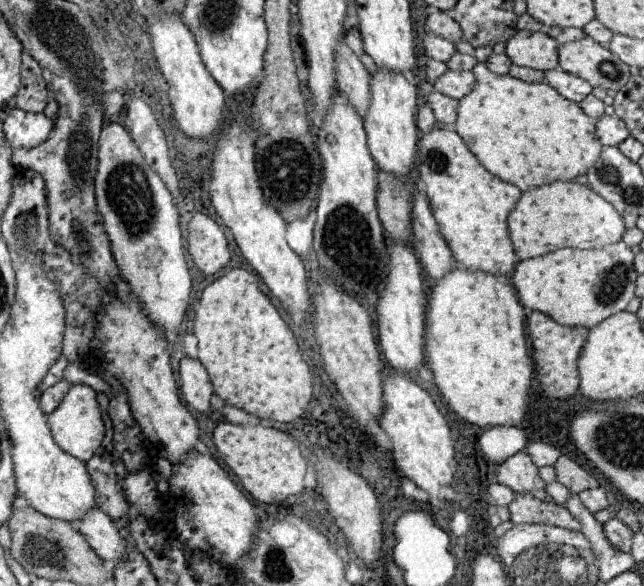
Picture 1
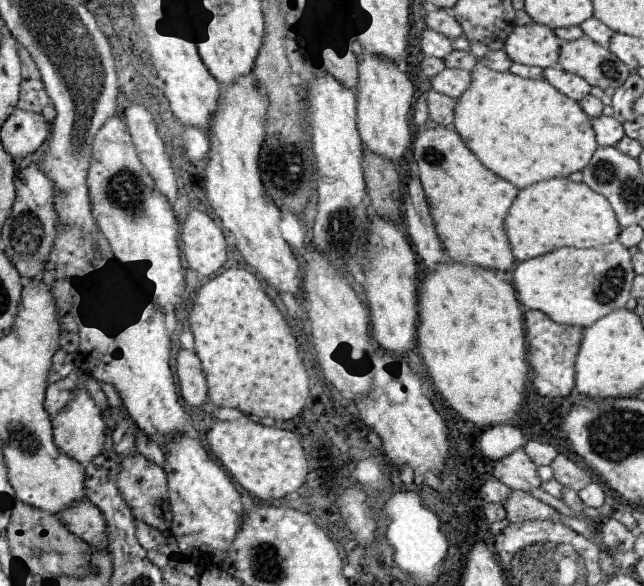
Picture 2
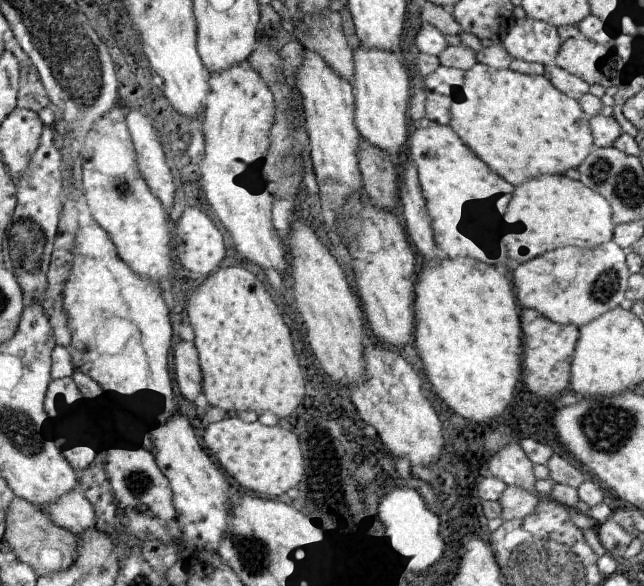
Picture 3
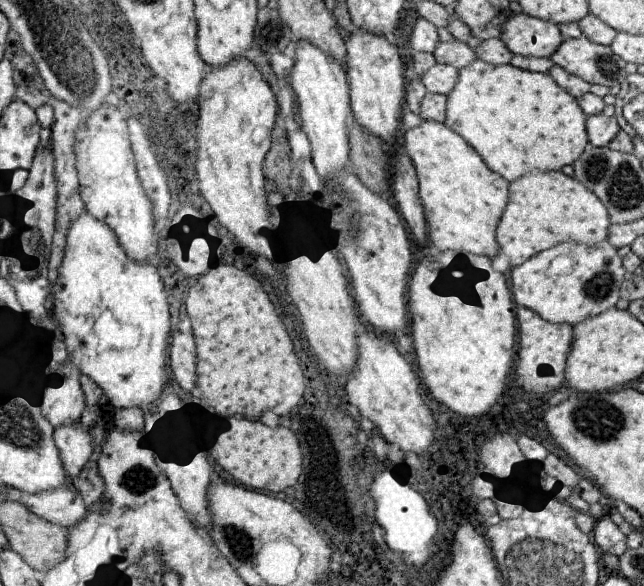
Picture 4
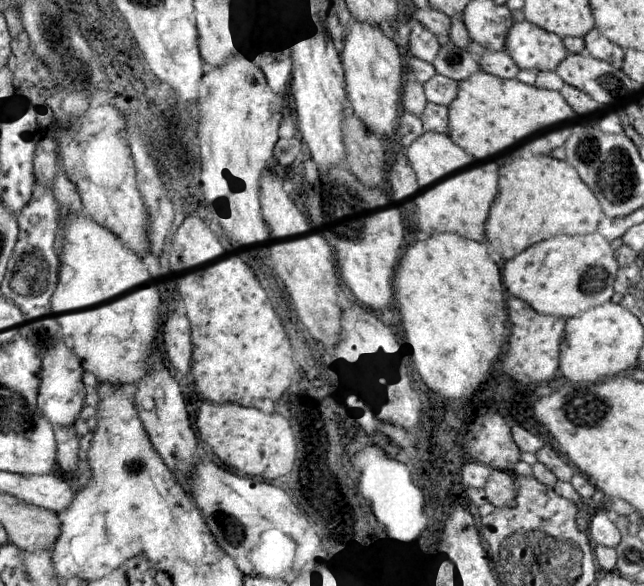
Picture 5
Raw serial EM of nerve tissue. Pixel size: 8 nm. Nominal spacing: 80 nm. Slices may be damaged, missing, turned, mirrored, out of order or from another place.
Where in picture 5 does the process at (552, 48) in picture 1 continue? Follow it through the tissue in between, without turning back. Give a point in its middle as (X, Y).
(531, 47)

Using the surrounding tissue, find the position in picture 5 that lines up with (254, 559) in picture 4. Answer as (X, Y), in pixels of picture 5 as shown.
(251, 550)

